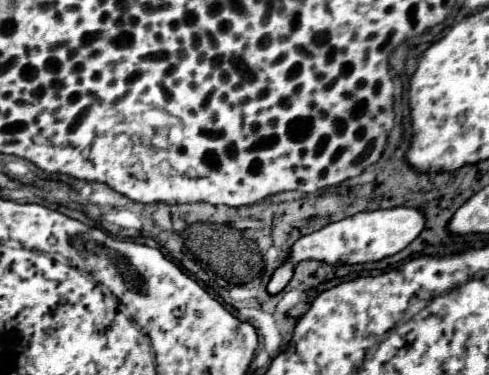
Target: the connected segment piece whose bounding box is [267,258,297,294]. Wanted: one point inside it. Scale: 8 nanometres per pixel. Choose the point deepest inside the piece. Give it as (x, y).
(282, 275)

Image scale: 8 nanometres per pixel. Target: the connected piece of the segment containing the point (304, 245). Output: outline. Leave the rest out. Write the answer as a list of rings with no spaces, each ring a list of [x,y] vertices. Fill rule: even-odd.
[[[387,208],[373,212],[359,212],[355,216],[343,218],[339,222],[327,224],[325,228],[307,234],[297,240],[297,262],[313,258],[331,266],[343,264],[365,264],[377,262],[387,256],[401,252],[407,244],[411,244],[419,232],[425,228],[425,218],[417,208]]]

